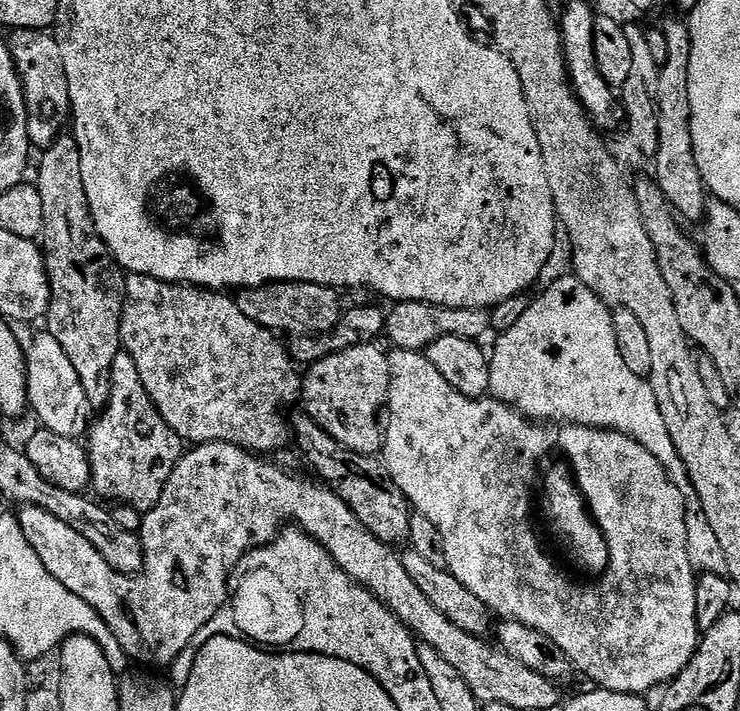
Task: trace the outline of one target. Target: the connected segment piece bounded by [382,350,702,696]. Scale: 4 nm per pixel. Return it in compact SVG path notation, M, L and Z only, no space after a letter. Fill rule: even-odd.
M396 350L388 357L390 362L390 390L388 391L388 402L386 405L386 427L382 432L382 461L390 472L391 478L398 484L402 493L409 500L411 507L417 513L430 518L437 530L442 534L444 543L443 563L448 571L470 590L477 598L488 607L489 612L495 614L501 621L522 622L522 626L530 626L538 630L538 634L546 634L546 638L554 638L557 646L562 646L566 654L572 660L573 669L577 673L585 672L593 681L593 685L605 688L611 692L625 692L626 694L648 694L651 688L659 684L667 685L676 679L681 672L687 668L694 658L697 649L700 647L702 631L698 620L698 598L696 597L696 585L698 572L692 569L692 552L688 549L688 508L684 505L684 496L680 493L681 485L668 477L668 472L634 438L630 438L621 432L610 432L606 428L587 428L581 424L561 423L559 427L549 426L544 422L537 422L528 419L523 412L517 410L511 404L503 404L495 398L481 398L471 400L469 396L458 394L442 374L438 374L438 366L428 360L424 352L411 352L410 350ZM557 448L570 465L574 473L576 487L584 495L586 507L596 521L604 539L608 542L608 570L599 577L596 588L592 584L575 584L550 557L544 553L540 545L540 536L536 533L534 525L528 521L528 515L532 512L532 487L537 487L542 476L540 463Z

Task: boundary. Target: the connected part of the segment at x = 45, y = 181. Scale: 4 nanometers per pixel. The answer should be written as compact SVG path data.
M61 134L51 147L43 149L40 160L40 173L34 178L34 185L42 198L44 228L42 233L42 251L44 268L48 272L48 281L52 287L52 301L46 317L46 331L58 338L62 350L70 357L82 387L86 389L86 398L94 410L103 410L108 404L112 389L112 371L114 358L122 351L120 342L120 323L124 309L124 281L126 273L117 264L106 242L94 226L90 206L86 202L86 186L82 186L82 162L76 137Z

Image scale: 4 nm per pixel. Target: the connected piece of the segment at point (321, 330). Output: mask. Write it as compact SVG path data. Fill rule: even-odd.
M310 282L263 284L257 288L237 291L234 299L236 305L242 310L242 314L250 318L250 322L258 322L258 326L288 338L321 336L332 332L338 326L342 315L341 293L337 289L329 288L327 284L311 284Z

